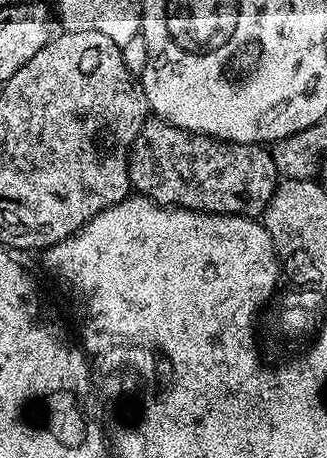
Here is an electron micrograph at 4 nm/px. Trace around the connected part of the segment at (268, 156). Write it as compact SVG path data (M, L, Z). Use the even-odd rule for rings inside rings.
M149 119L144 122L142 131L138 131L138 139L134 139L128 155L128 174L132 180L132 189L137 194L146 196L152 201L157 201L159 205L179 207L181 209L198 209L206 213L239 213L242 217L251 217L253 219L259 218L263 214L278 186L276 164L271 152L264 145L243 145L237 141L219 141L217 137L208 137L205 133L191 133L182 127L171 125L170 122L163 119Z

